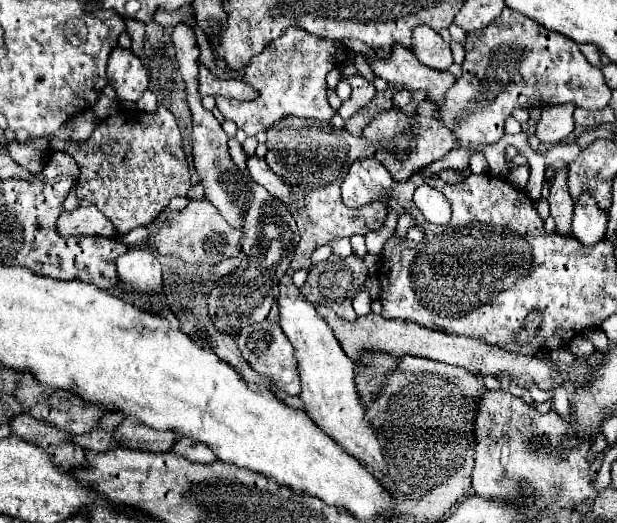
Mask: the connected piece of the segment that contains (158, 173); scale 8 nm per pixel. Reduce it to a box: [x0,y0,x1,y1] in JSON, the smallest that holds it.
[48,107,190,233]

